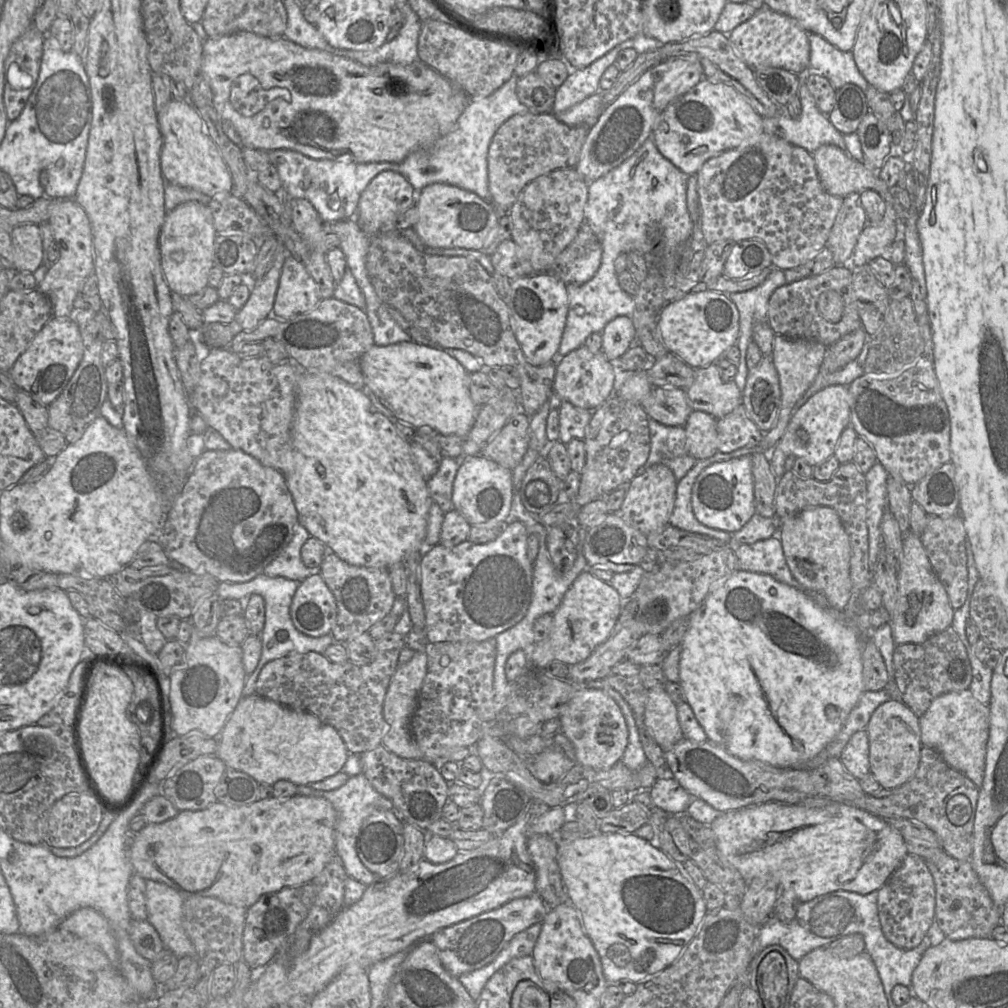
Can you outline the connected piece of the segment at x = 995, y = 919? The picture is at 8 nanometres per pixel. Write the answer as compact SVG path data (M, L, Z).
M944 850L922 858L934 879L936 890L935 921L945 938L951 940L991 938L993 930L1001 924L1002 908L993 902L970 860L955 859Z

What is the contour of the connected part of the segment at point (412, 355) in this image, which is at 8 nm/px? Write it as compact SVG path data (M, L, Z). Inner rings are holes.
M411 341L387 346L375 344L362 355L360 367L364 384L399 421L414 429L431 429L444 435L466 438L469 434L479 409L470 396L470 373L442 348Z

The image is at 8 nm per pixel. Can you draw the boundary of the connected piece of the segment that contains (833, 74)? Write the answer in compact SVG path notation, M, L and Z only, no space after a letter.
M808 33L810 60L806 69L798 75L799 84L805 84L810 75L827 78L835 90L846 84L855 84L864 92L869 83L855 63L852 51L844 52L822 36Z

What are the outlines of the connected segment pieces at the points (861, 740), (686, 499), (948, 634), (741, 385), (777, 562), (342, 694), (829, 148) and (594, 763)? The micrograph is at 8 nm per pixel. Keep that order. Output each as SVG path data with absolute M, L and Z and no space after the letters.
M865 729L855 732L839 756L845 769L858 780L870 773L869 741Z
M746 446L730 453L716 452L709 458L698 460L687 474L677 482L674 508L668 524L684 531L729 542L731 533L709 528L696 519L691 504L692 486L698 475L713 463L739 458L744 455L752 455L755 452L759 452L759 450L760 447L757 446Z
M950 626L922 643L896 645L893 653L894 676L900 700L920 717L938 696L954 691L968 690L972 667L966 648Z
M772 266L769 275L759 286L745 292L728 294L739 311L739 337L736 345L740 350L740 362L733 381L740 391L744 390L749 373L746 353L749 343L753 341L753 325L757 321L767 320L768 302L778 287L801 278L804 276L799 269L781 270Z
M773 536L753 544L733 545L731 549L739 561L740 570L768 574L803 593L802 585L789 570L779 537Z
M396 632L385 634L375 640L376 657L367 665L357 665L351 661L343 664L331 662L323 653L290 653L265 664L256 682L256 693L295 710L316 715L321 721L333 726L343 739L350 753L361 754L372 750L382 743L386 730L383 716L383 704L392 676L398 664L402 648L406 645L406 636Z
M825 144L817 148L813 153L816 170L823 188L831 195L846 197L853 193L861 193L865 190L875 190L885 200L887 206L892 205L894 195L878 176L876 170L866 163L852 158L845 151L832 144Z
M580 688L572 699L562 708L558 719L561 733L573 744L575 762L594 769L607 769L619 762L628 743L628 728L618 704L604 691L595 688Z

